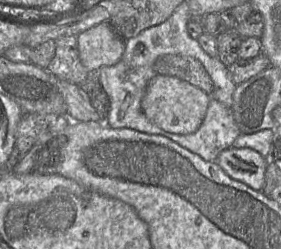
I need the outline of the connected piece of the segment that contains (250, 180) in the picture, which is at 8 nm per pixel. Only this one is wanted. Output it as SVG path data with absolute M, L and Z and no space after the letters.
M231 147L222 151L217 165L233 180L262 191L265 184L265 159L250 148Z

